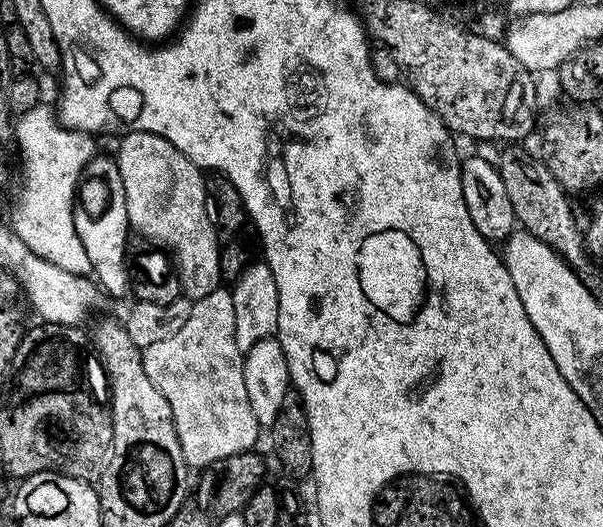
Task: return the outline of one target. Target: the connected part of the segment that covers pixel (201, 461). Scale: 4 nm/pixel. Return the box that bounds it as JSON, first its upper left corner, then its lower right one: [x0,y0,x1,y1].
[142,285,261,469]

